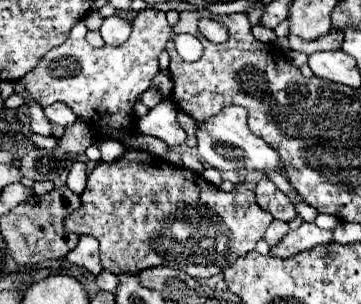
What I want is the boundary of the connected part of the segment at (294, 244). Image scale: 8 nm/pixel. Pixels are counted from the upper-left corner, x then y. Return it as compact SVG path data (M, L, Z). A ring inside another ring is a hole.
M303 222L297 230L289 231L289 234L281 240L281 244L273 246L271 254L279 258L287 258L287 256L299 254L303 250L309 250L317 244L327 244L327 242L333 242L331 230L321 230L317 224Z

